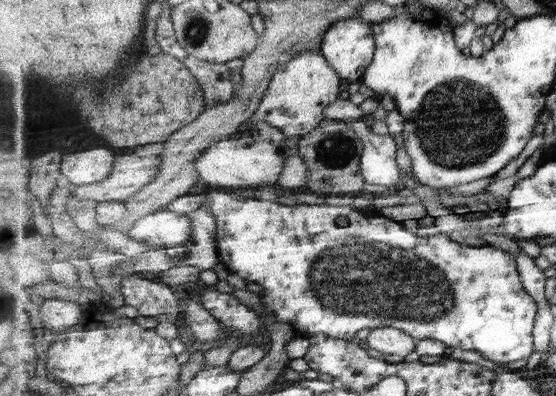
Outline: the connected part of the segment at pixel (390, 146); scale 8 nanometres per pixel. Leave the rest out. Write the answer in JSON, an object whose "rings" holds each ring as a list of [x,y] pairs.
{"rings":[[[362,119],[355,120],[354,122],[348,122],[354,130],[364,140],[365,149],[361,154],[361,171],[366,181],[370,184],[380,184],[380,186],[387,186],[390,189],[396,184],[401,182],[400,170],[398,170],[398,164],[396,164],[396,154],[398,154],[398,146],[396,146],[396,140],[390,135],[376,134],[372,126],[368,127]]]}

